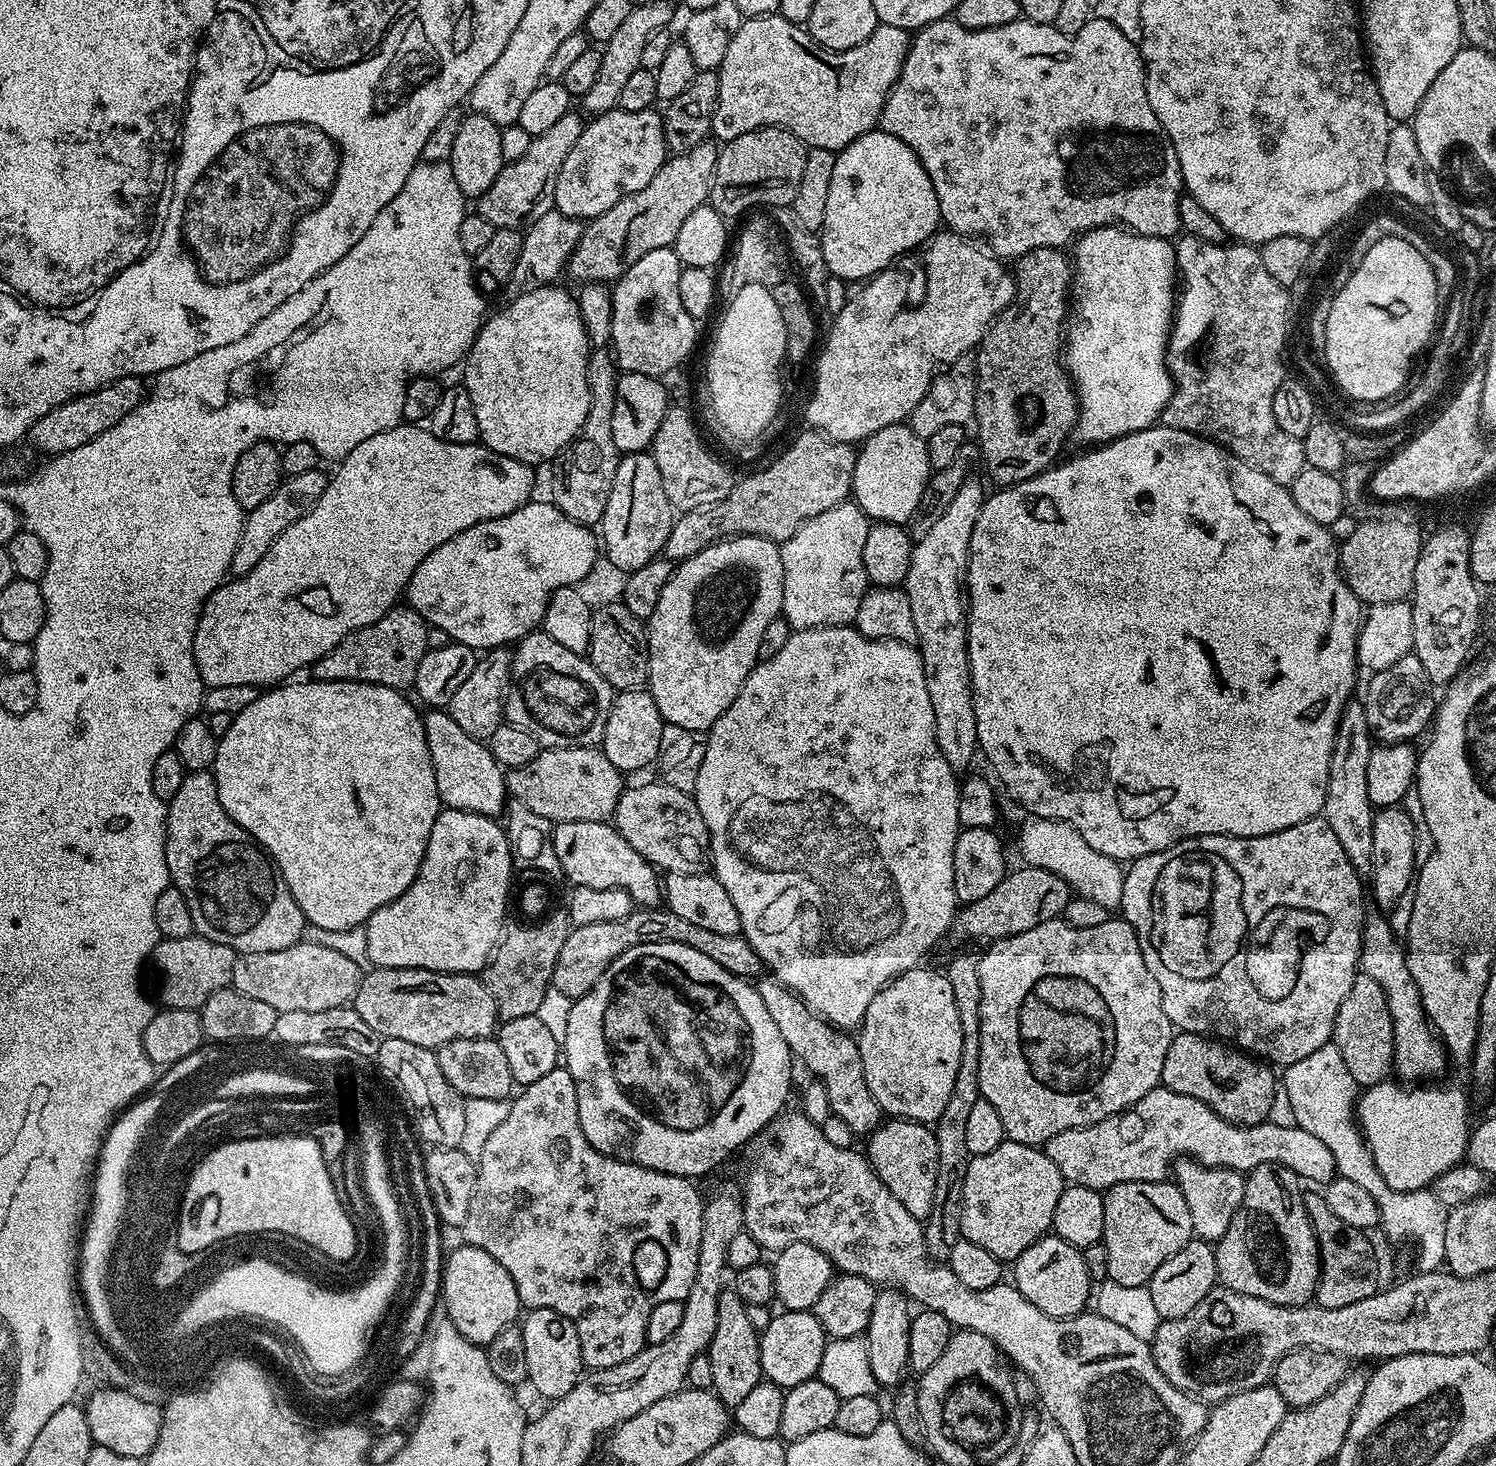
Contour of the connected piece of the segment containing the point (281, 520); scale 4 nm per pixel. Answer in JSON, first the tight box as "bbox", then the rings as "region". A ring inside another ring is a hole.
{"bbox":[230,467,329,577],"region":[[[317,467],[314,470],[306,470],[306,474],[284,476],[280,485],[274,490],[274,494],[270,494],[270,498],[266,498],[262,506],[247,509],[242,534],[238,538],[238,550],[234,550],[232,559],[230,572],[233,577],[245,576],[254,566],[258,566],[258,562],[266,558],[266,550],[270,550],[278,534],[282,534],[286,526],[294,526],[294,522],[298,522],[298,518],[305,516],[314,506],[314,502],[322,498],[322,490],[326,490],[329,481],[329,477],[323,476],[322,472]]]}

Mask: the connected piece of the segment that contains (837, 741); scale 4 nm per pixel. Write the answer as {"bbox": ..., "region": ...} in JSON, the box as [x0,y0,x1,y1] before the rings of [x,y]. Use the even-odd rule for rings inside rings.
{"bbox":[694,624,962,1030],"region":[[[839,624],[838,626],[826,626],[825,628],[801,628],[793,631],[792,637],[774,654],[774,658],[760,660],[756,667],[746,678],[742,690],[738,690],[738,698],[730,702],[730,706],[714,722],[714,726],[708,729],[704,742],[704,757],[702,766],[698,766],[698,782],[694,799],[702,818],[706,822],[708,831],[708,846],[710,849],[710,868],[716,880],[726,886],[726,894],[730,894],[730,902],[734,902],[734,910],[740,919],[740,932],[744,939],[750,942],[750,946],[758,954],[758,958],[764,964],[765,969],[772,968],[771,975],[779,980],[789,992],[796,993],[807,1008],[814,1014],[818,1014],[828,1024],[841,1030],[856,1030],[864,1021],[866,1006],[874,1002],[874,994],[878,994],[887,984],[904,972],[912,968],[921,967],[928,956],[928,951],[943,938],[953,927],[958,915],[958,901],[954,890],[954,842],[958,842],[958,834],[962,831],[958,818],[958,798],[960,797],[960,784],[957,773],[952,771],[950,762],[942,754],[942,750],[936,741],[936,727],[934,726],[934,706],[930,706],[930,690],[926,690],[926,674],[922,666],[919,647],[911,644],[903,644],[897,640],[871,640],[863,636],[855,626]]]}

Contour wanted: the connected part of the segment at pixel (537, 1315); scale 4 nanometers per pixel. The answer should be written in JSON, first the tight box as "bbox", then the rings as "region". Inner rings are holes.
{"bbox":[522,1308,585,1402],"region":[[[534,1308],[527,1315],[522,1320],[522,1342],[526,1342],[527,1383],[536,1387],[538,1395],[549,1396],[547,1399],[555,1402],[580,1381],[585,1371],[578,1330],[570,1318],[549,1308]]]}

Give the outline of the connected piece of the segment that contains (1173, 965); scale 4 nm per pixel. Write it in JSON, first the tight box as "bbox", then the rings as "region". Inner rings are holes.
{"bbox":[1119,815,1366,1066],"region":[[[1319,815],[1310,818],[1306,822],[1298,822],[1298,826],[1278,830],[1274,834],[1262,834],[1261,836],[1191,836],[1188,840],[1179,840],[1177,844],[1170,846],[1164,852],[1146,854],[1142,858],[1133,860],[1127,865],[1124,874],[1122,902],[1120,903],[1119,911],[1122,913],[1123,919],[1127,920],[1128,925],[1134,930],[1134,934],[1138,938],[1138,946],[1142,950],[1142,958],[1146,962],[1147,968],[1150,969],[1150,974],[1154,974],[1154,982],[1158,982],[1158,990],[1162,990],[1162,1010],[1166,1010],[1166,1018],[1170,1018],[1173,1029],[1181,1032],[1197,1032],[1200,1036],[1227,1042],[1245,1053],[1259,1058],[1261,1061],[1271,1062],[1273,1065],[1287,1066],[1298,1062],[1302,1058],[1307,1058],[1309,1054],[1314,1054],[1314,1050],[1318,1050],[1323,1044],[1331,1041],[1338,1006],[1342,1006],[1346,994],[1350,994],[1350,986],[1354,986],[1354,978],[1360,962],[1360,943],[1364,933],[1364,914],[1366,911],[1366,905],[1364,905],[1366,890],[1365,887],[1363,890],[1360,884],[1362,884],[1362,878],[1357,874],[1356,868],[1350,862],[1350,858],[1346,858],[1346,850],[1342,850],[1342,846],[1338,843],[1338,834],[1334,834],[1334,830],[1330,830],[1330,826],[1324,820],[1323,815]]]}

